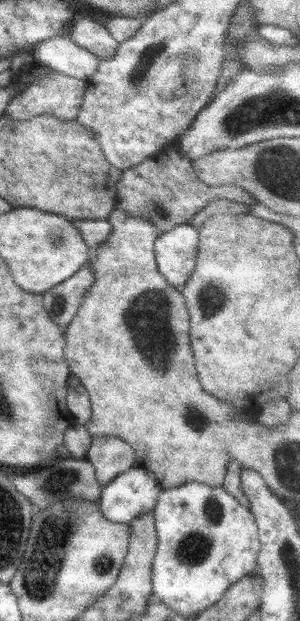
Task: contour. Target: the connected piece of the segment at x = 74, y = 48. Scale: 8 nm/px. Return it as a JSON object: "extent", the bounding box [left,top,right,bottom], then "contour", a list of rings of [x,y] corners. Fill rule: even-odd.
{"extent":[33,35,100,81],"contour":[[[66,35],[38,43],[33,58],[54,72],[84,81],[92,78],[100,65],[99,57]]]}

